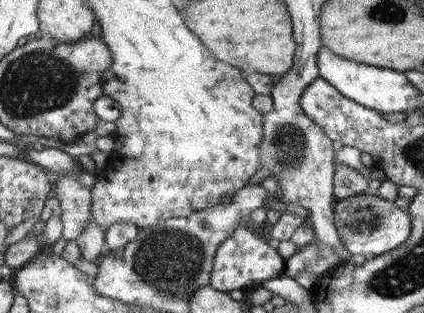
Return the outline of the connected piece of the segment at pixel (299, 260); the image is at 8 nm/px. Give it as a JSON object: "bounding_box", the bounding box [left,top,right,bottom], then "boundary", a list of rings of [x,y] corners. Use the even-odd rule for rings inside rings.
{"bounding_box":[284,243,339,278],"boundary":[[[323,243],[309,245],[286,261],[284,274],[296,278],[301,272],[312,272],[320,278],[320,275],[338,266],[337,256],[339,255],[329,245]]]}

